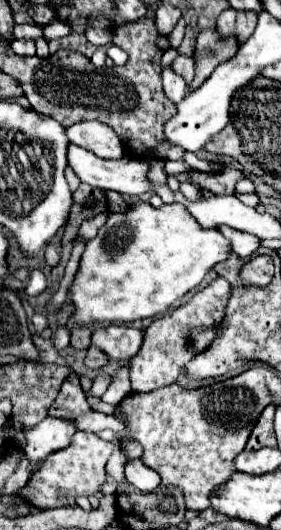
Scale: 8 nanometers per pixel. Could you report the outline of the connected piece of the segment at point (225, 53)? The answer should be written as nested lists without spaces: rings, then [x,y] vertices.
[[[204,31],[198,35],[196,43],[196,53],[194,53],[194,65],[196,65],[196,75],[192,83],[188,85],[188,93],[198,89],[214,71],[214,67],[226,59],[230,59],[238,51],[238,45],[234,45],[234,37],[222,39],[214,31]]]

